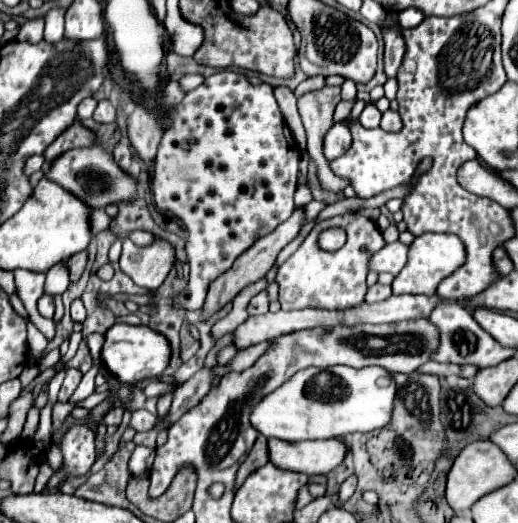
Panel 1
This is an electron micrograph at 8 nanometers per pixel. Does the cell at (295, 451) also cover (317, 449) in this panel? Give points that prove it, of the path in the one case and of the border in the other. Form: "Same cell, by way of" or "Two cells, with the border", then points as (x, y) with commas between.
Same cell, by way of (306, 448)

